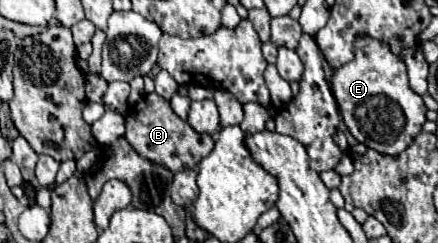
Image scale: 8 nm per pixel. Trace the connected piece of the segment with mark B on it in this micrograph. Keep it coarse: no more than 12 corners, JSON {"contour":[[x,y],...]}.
{"contour":[[156,92],[130,106],[124,138],[174,174],[214,140]]}

